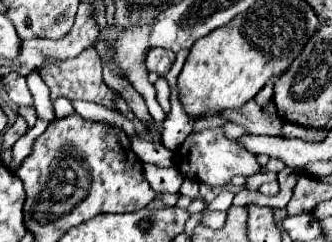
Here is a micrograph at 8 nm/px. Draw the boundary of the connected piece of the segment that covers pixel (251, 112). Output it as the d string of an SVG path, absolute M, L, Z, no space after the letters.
M253 99L235 111L227 111L227 115L221 115L221 117L227 117L229 121L245 127L251 135L281 137L283 119L279 119L277 113L267 113Z

